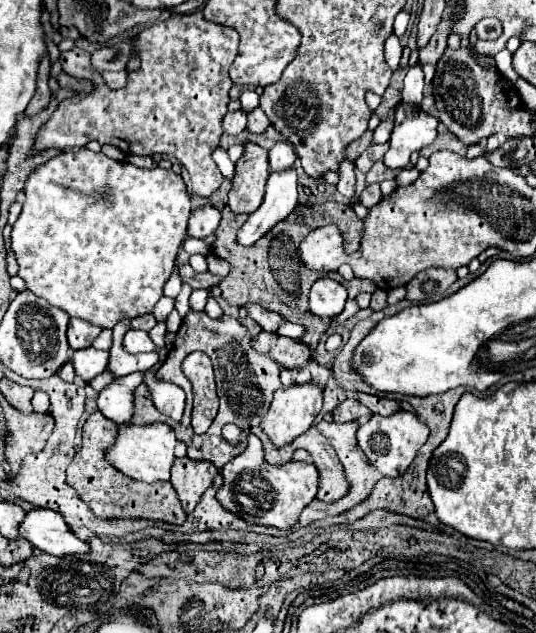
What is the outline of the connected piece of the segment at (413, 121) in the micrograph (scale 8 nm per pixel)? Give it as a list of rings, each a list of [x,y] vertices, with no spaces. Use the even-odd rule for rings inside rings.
[[[401,102],[397,106],[395,128],[389,140],[389,150],[383,156],[383,164],[389,170],[407,168],[409,156],[437,138],[437,124],[439,120],[425,114],[419,106]]]

